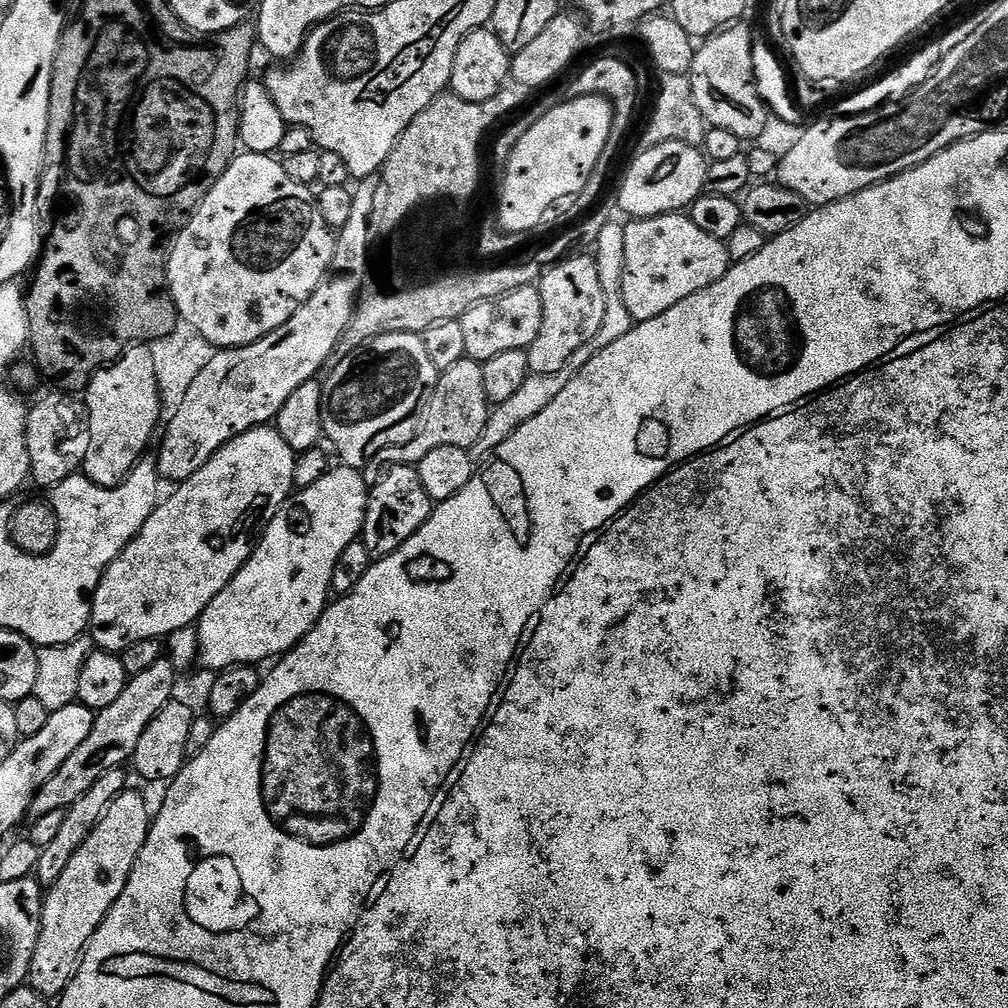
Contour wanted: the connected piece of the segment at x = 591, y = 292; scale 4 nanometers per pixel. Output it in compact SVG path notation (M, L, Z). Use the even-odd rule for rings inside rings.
M572 254L553 264L538 281L542 298L542 330L538 330L538 338L526 349L530 358L532 375L558 374L574 350L594 334L602 326L602 318L606 318L606 294L602 294L602 282L598 282L598 266L591 255Z

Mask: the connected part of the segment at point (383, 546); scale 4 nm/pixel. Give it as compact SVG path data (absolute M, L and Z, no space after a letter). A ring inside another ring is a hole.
M397 464L389 467L385 472L388 473L377 484L373 483L371 485L368 493L366 514L364 515L362 542L366 546L366 550L370 550L370 554L374 558L390 555L394 550L401 548L410 537L418 534L420 527L432 517L434 507L434 501L430 498L430 494L426 494L426 486L422 486L422 478L418 478L413 465Z

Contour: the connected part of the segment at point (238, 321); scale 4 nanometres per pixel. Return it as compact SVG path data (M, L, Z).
M244 150L230 162L230 166L218 179L212 181L200 207L188 217L184 227L175 233L174 239L171 241L172 248L170 244L170 251L166 256L168 262L166 287L172 294L172 301L176 304L179 319L185 324L194 326L194 330L198 330L198 334L202 334L202 338L206 338L206 342L210 342L213 348L217 350L244 348L247 344L258 342L266 334L278 330L278 326L287 322L312 297L313 290L328 275L328 267L332 265L336 249L336 236L333 229L329 228L322 218L317 197L312 191L313 189L309 185L299 184L294 182L294 178L289 178L283 163L275 155Z

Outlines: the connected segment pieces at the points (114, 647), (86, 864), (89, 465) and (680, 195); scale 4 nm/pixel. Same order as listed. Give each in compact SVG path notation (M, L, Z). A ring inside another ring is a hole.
M275 427L251 428L249 432L243 432L230 442L226 442L226 446L219 448L208 459L206 466L202 466L202 470L198 470L189 480L185 480L179 485L177 493L173 494L167 503L156 506L156 509L150 514L150 518L146 518L146 526L142 526L142 530L129 542L126 550L122 550L122 554L118 554L118 558L114 558L114 562L110 562L110 566L104 571L94 590L90 621L90 639L93 645L101 652L119 654L125 652L130 646L134 646L134 642L160 640L174 634L174 630L193 627L199 621L200 615L206 610L206 606L210 606L210 602L214 602L214 598L218 598L218 594L222 594L222 590L226 590L226 586L236 577L238 570L242 570L242 566L252 557L254 541L261 529L267 525L268 521L275 518L280 507L293 495L294 462L297 455L298 453L294 449L286 446L282 434L277 432Z
M126 790L114 798L102 822L98 822L90 838L82 842L78 854L70 858L66 870L62 870L62 878L58 878L54 887L47 889L38 946L34 950L32 969L28 971L27 979L27 983L39 996L63 996L80 968L84 949L92 941L98 926L102 926L114 902L118 902L130 878L134 862L146 842L154 819L153 813L148 813L147 802L132 791Z
M132 346L127 349L115 362L95 372L92 381L86 389L86 403L89 414L89 438L92 447L85 455L82 472L88 479L94 481L100 488L116 488L122 481L127 480L133 466L142 459L152 440L162 424L162 401L160 386L154 372L152 349L148 346Z
M666 142L662 146L645 148L639 154L641 156L629 166L620 184L620 208L625 217L645 220L651 216L664 216L667 212L683 213L705 191L709 161L700 148L686 146L682 142Z

